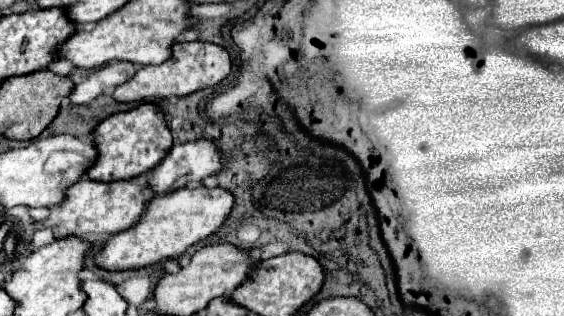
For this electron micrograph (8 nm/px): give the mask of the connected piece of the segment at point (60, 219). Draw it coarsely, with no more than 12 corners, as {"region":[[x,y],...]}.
{"region":[[144,176],[82,178],[42,226],[118,234],[154,196]]}

